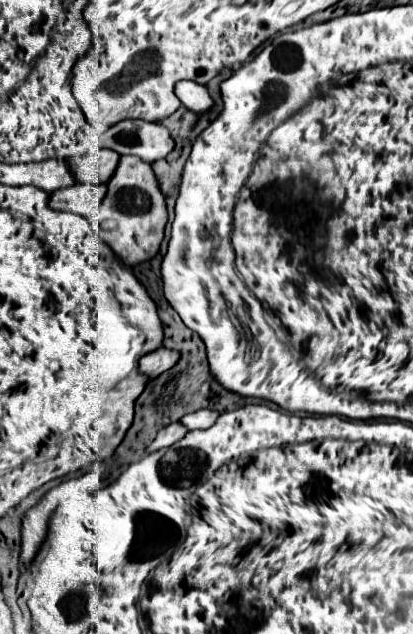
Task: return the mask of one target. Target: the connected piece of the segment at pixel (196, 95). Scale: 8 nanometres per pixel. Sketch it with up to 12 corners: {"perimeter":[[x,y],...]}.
{"perimeter":[[179,81],[175,91],[193,113],[213,107],[207,87]]}

